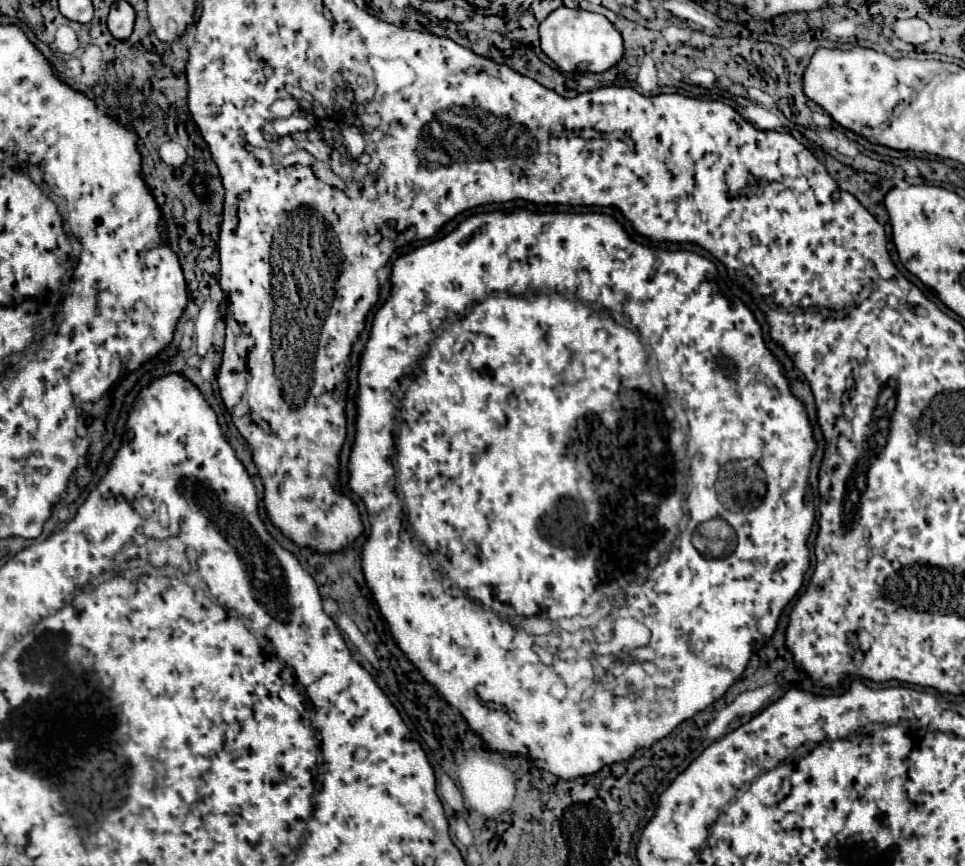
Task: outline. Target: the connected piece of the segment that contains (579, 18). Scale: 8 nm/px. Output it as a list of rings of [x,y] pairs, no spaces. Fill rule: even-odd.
[[[553,10],[539,26],[541,50],[557,64],[561,72],[605,72],[623,56],[623,40],[615,26],[601,14],[587,10]]]

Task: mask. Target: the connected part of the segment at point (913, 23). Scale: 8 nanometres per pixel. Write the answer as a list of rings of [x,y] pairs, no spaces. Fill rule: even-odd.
[[[909,18],[909,20],[897,20],[893,24],[893,32],[903,40],[913,46],[921,46],[931,40],[931,30],[929,24],[921,18]]]

